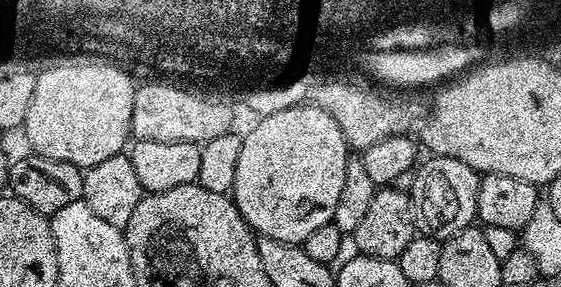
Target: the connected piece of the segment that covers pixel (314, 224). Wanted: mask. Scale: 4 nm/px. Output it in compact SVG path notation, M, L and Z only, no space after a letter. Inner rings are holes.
M299 105L260 117L248 134L242 135L241 156L237 159L237 180L233 201L241 216L256 235L278 242L302 244L321 224L335 217L335 205L341 200L345 168L349 161L349 143L337 120L320 106Z

